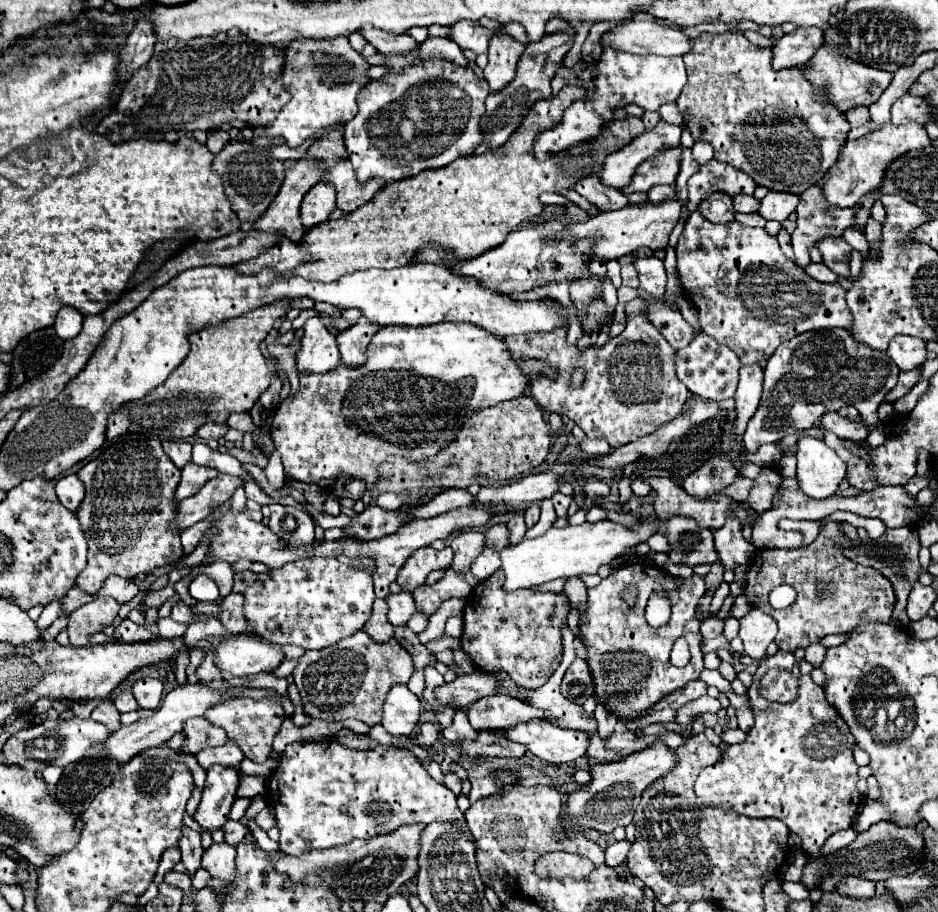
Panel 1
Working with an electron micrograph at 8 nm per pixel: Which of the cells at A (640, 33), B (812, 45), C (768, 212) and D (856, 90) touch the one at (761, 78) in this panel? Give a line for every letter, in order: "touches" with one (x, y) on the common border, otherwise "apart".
A: touches (689, 47)
B: touches (781, 67)
C: touches (785, 192)
D: touches (808, 80)

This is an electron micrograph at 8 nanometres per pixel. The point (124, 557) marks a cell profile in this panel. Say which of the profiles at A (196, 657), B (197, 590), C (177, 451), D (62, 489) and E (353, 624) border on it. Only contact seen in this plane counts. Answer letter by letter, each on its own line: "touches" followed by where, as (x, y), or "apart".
A: apart
B: apart
C: touches (169, 456)
D: touches (84, 491)
E: apart

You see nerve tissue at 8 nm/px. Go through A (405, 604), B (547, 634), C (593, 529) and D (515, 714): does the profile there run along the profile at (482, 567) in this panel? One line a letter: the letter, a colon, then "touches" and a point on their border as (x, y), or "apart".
A: apart
B: touches (490, 576)
C: touches (499, 560)
D: apart

